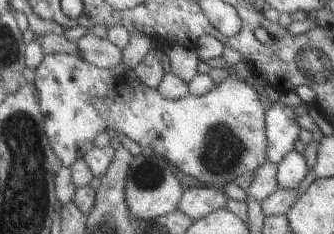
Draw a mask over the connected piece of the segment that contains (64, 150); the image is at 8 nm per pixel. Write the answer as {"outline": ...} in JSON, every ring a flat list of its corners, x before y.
{"outline":[[44,54,39,65,33,69,34,77,32,77,32,83,35,85,35,92,38,100,38,107,41,116,43,117,43,132,47,137,50,149,54,152,54,155,60,160,62,166,69,166,73,161,80,159,90,146,90,142,95,137,96,134,102,131,113,131,116,135,118,133,126,135,132,141,136,142,141,149,150,147,154,150,154,153,149,154,152,156,160,156,163,160,166,160,171,166,176,167,186,173,186,175,192,175,196,177,200,183,204,186,214,186,215,188,222,189,226,183,230,183,234,178,238,177,244,171,254,171,259,165,262,165,265,161,265,149,267,146,264,130,263,130,263,117,264,105,260,102,260,96,252,84,247,80,243,80,230,74,226,76,226,79,223,79,220,83,215,84,215,86,208,91,208,93,191,96,186,93,186,95,175,100,167,100,158,95,158,92,151,87,146,86,141,83,139,79,132,79,128,84,126,82,125,75,121,74,117,77,114,76,111,69,106,68,97,68,96,66,90,65,88,62,85,62,80,56,72,54]]}

